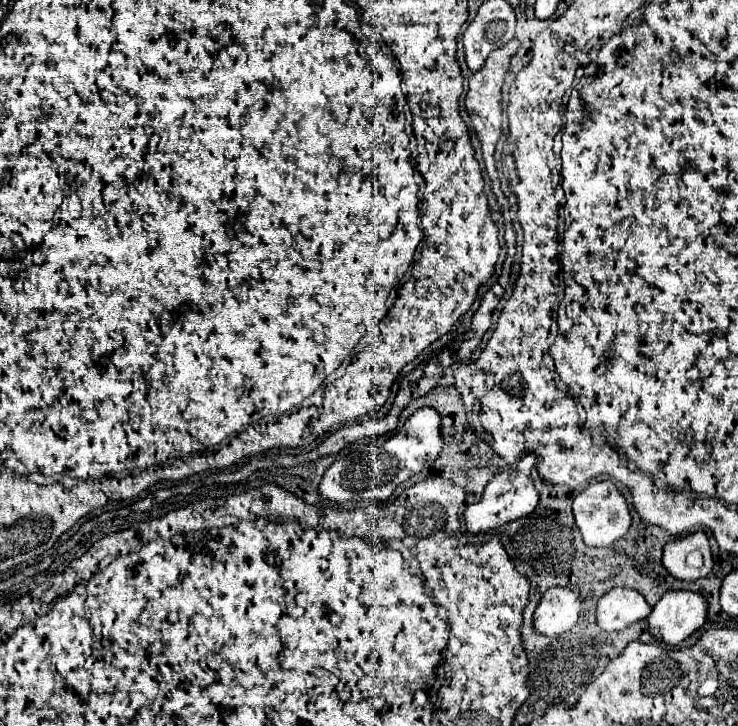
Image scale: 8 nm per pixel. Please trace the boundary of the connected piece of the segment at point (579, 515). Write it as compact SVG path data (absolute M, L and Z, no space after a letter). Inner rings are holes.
M612 482L590 484L586 490L582 490L574 498L572 512L574 512L576 526L580 528L586 546L612 546L618 538L622 538L628 532L628 528L632 524L626 500Z

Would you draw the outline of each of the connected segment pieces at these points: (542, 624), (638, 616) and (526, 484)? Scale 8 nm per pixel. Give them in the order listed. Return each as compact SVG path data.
M550 588L534 610L534 632L558 638L568 632L580 614L580 594L572 588Z
M614 588L598 600L596 624L606 632L620 632L632 622L644 620L650 610L640 592L632 588Z
M527 454L518 462L518 466L514 470L500 472L488 482L488 486L482 492L482 498L478 502L466 506L464 522L466 522L468 532L480 534L480 532L494 530L494 528L498 528L502 524L508 524L508 522L514 522L518 518L528 516L536 508L538 492L536 492L536 488L532 484L532 478L530 478L530 470L532 470L534 462L536 462L536 456Z

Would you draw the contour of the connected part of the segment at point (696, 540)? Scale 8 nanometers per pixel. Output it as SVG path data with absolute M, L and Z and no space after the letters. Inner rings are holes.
M700 530L686 538L668 542L664 546L662 564L678 580L694 582L708 576L712 572L714 560L706 534Z

